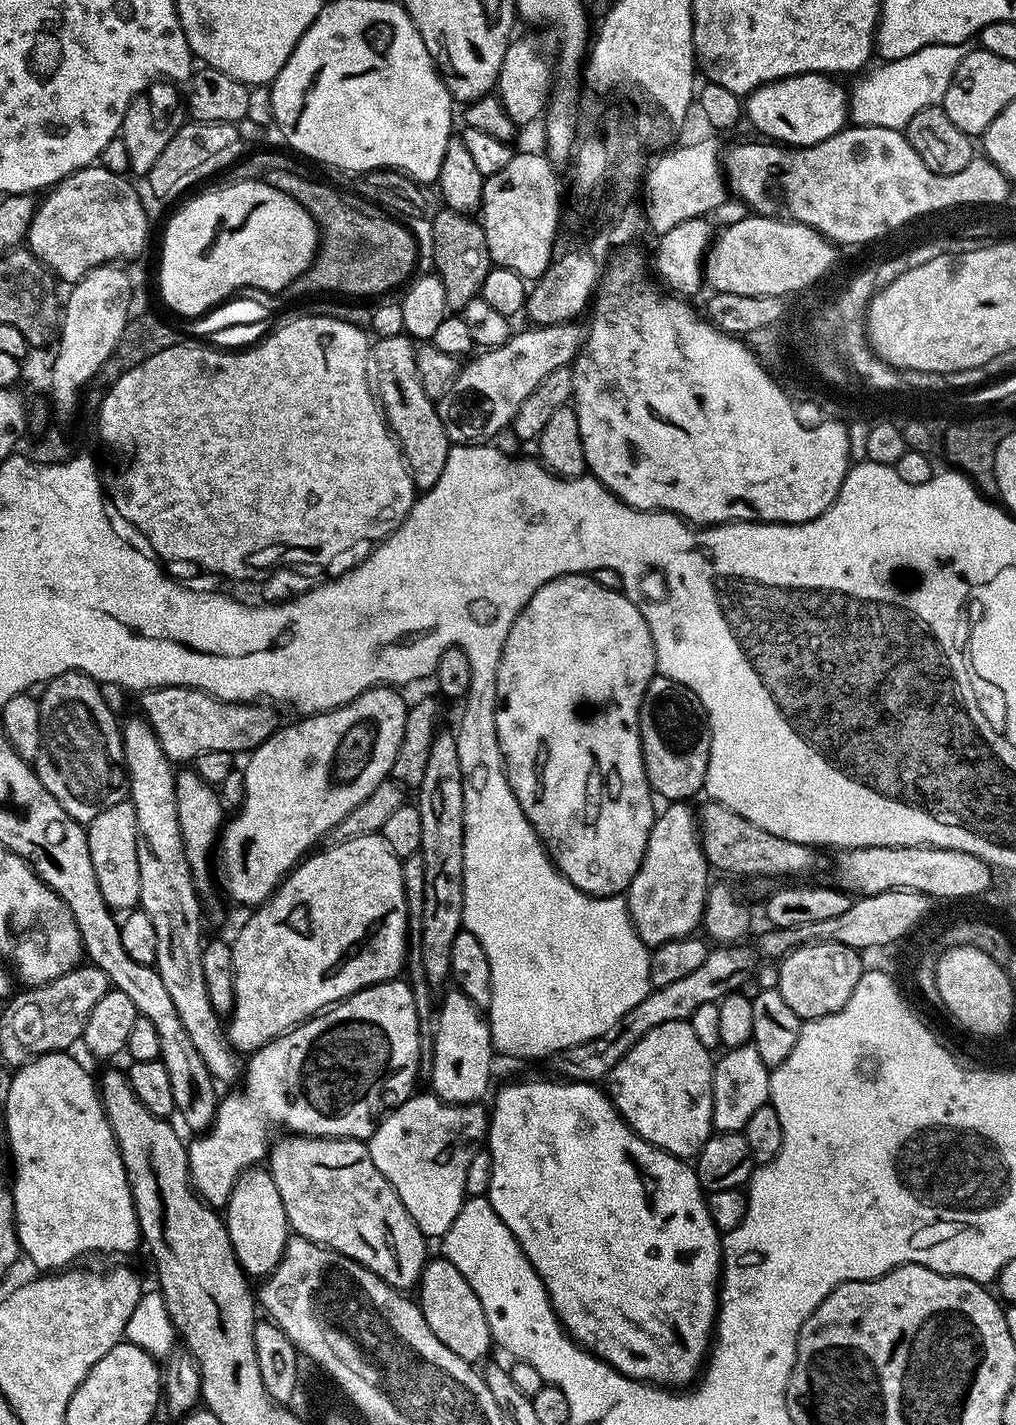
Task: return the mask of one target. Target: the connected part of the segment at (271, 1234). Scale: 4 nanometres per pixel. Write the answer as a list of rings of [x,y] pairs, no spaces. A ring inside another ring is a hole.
[[[249,1166],[244,1169],[234,1182],[228,1206],[222,1215],[240,1269],[249,1278],[266,1278],[278,1266],[290,1235],[286,1210],[282,1206],[282,1198],[278,1198],[278,1186],[274,1186],[274,1178],[267,1167]]]

